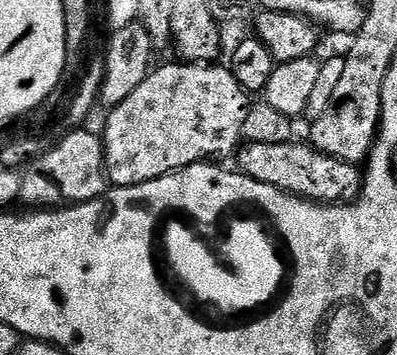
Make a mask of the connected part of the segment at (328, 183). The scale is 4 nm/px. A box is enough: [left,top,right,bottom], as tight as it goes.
[237,142,364,201]

